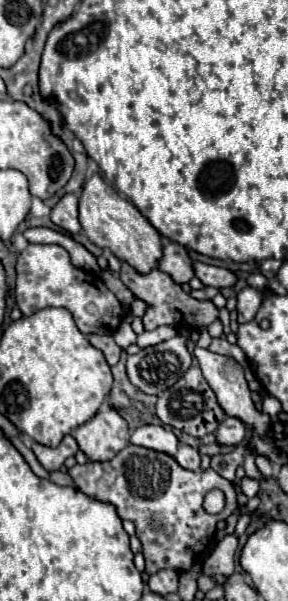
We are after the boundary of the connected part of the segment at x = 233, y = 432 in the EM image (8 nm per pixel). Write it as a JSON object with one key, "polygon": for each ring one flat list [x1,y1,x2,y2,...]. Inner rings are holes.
{"polygon":[[226,417,216,431,216,443,218,445,234,447,234,445,242,443,244,437,246,437,246,425,236,417]]}

